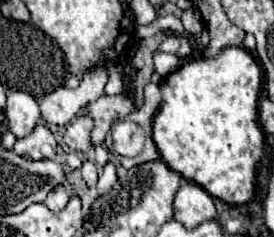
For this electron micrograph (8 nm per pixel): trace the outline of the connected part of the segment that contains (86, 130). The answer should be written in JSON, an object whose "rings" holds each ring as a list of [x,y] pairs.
{"rings":[[[80,115],[66,127],[64,143],[72,151],[88,151],[92,147],[92,141],[90,141],[92,129],[94,129],[94,121],[86,115]]]}

